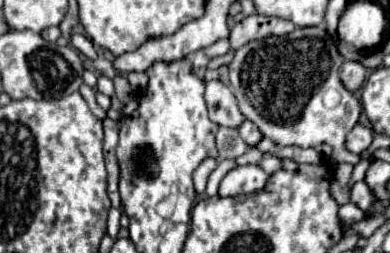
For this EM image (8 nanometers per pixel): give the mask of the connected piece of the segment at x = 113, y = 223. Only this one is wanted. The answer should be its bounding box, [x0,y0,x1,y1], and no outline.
[107,207,121,237]

